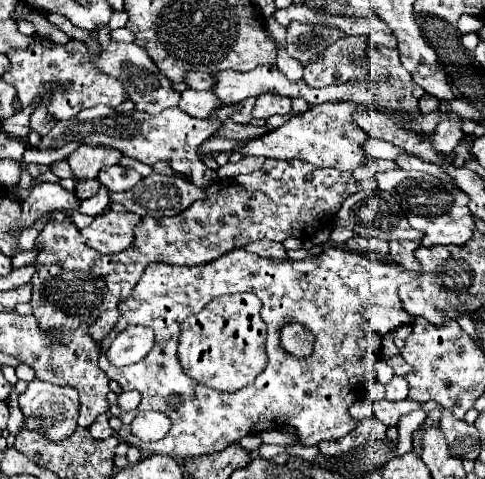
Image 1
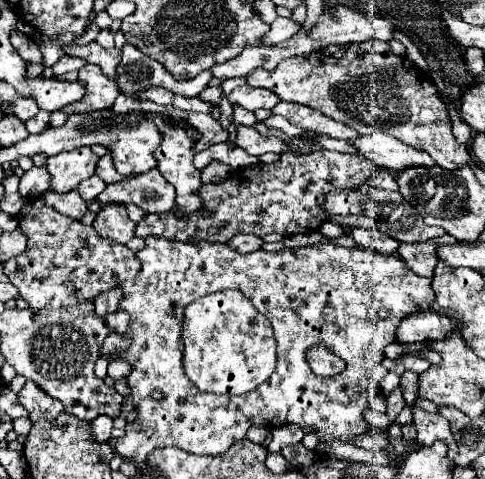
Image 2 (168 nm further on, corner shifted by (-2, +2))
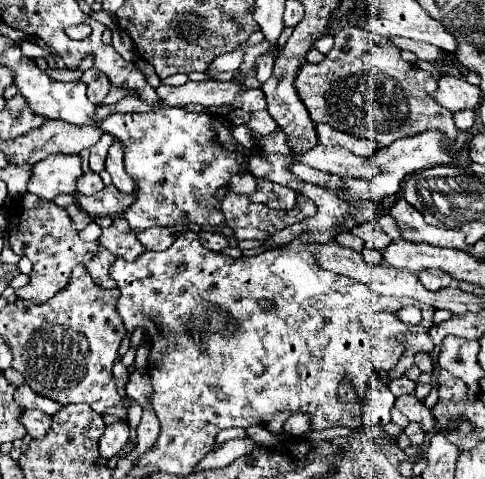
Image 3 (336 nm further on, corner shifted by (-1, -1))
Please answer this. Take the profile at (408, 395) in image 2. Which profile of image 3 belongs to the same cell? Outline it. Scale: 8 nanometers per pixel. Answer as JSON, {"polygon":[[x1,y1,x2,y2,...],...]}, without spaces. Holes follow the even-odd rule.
{"polygon":[[421,374,419,380,417,380,417,388,415,388,415,394,423,396,423,400,427,398,427,394,431,392,433,384,431,384,431,374]]}

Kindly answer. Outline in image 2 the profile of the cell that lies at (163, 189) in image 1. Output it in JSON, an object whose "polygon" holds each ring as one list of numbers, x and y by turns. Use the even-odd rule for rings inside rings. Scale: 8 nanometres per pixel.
{"polygon":[[158,169,124,179,122,183,112,183,96,199,102,205,134,203,146,213,164,213,176,209,176,189,172,189,172,185,160,177]]}

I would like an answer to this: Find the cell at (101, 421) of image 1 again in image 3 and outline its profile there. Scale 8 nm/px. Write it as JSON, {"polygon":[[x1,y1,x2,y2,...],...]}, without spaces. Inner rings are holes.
{"polygon":[[117,422,105,428,103,438,99,440,99,454,107,460,113,458,129,440,129,426,125,422]]}

